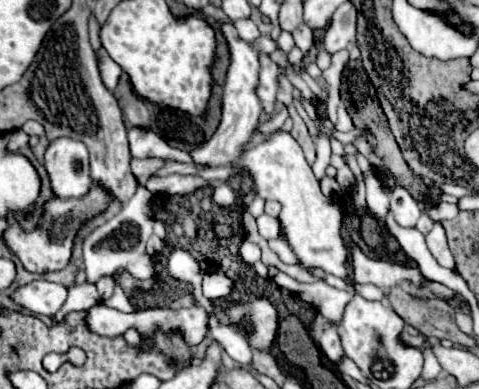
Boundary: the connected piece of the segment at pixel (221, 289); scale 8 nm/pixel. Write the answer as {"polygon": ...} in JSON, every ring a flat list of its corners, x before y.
{"polygon":[[211,272,211,274,203,274,201,288,203,288,205,298,215,300,215,298,225,298,231,292,233,282,221,272]]}

